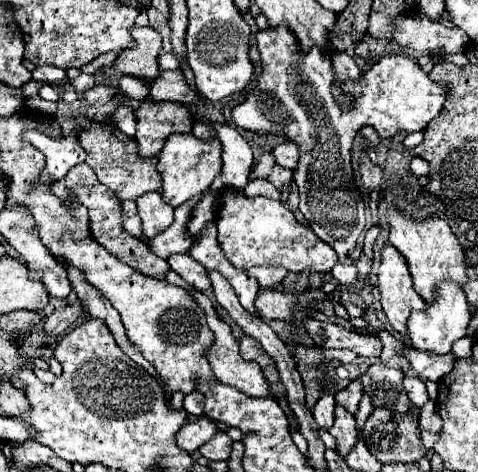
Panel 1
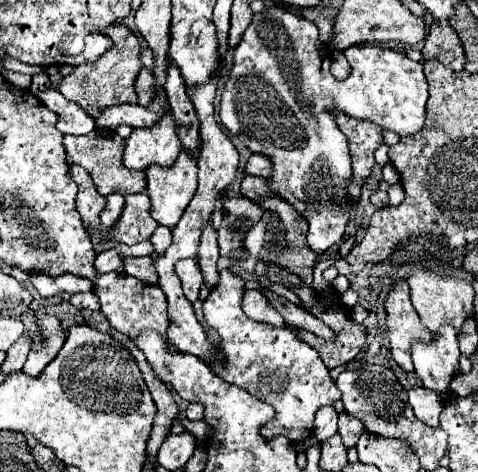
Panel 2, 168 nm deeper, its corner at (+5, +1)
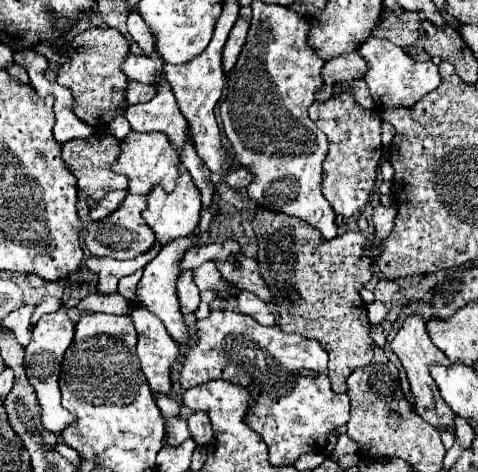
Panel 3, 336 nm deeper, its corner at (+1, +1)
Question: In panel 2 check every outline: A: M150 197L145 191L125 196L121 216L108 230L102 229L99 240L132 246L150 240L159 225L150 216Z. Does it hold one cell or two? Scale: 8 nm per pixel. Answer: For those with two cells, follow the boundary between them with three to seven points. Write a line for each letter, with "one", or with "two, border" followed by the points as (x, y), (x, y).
A: one

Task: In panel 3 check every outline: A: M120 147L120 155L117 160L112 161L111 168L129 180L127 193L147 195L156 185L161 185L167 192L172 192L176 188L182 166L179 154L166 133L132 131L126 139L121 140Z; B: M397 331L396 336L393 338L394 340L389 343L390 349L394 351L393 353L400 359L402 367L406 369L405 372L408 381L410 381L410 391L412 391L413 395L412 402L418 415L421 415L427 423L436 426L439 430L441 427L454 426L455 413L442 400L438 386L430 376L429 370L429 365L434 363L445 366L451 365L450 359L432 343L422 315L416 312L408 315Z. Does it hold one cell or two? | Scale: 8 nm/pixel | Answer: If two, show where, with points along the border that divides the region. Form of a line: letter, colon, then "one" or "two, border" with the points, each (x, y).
A: one
B: one

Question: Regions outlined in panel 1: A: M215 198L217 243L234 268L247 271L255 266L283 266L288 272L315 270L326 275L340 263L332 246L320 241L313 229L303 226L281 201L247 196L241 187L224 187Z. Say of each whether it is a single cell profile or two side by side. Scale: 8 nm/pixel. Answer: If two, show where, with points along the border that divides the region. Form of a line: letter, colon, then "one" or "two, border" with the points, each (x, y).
A: one

